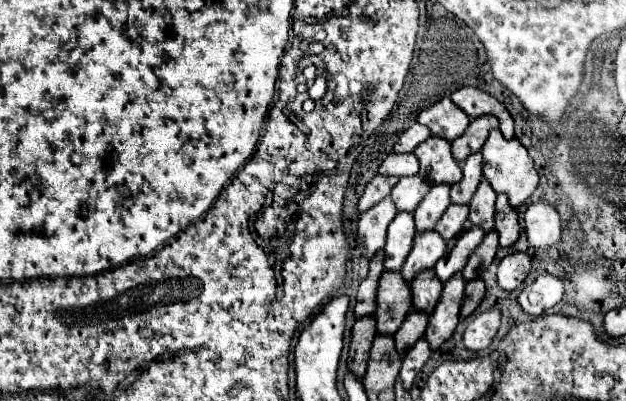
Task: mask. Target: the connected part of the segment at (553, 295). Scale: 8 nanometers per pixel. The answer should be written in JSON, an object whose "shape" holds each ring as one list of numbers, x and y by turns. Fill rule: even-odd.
{"shape":[[542,273,534,279,534,283,526,285,520,295,518,295,518,303,522,305,522,309,534,317,542,315,546,309,554,307,564,295,564,283,562,279,550,275,550,273]]}

